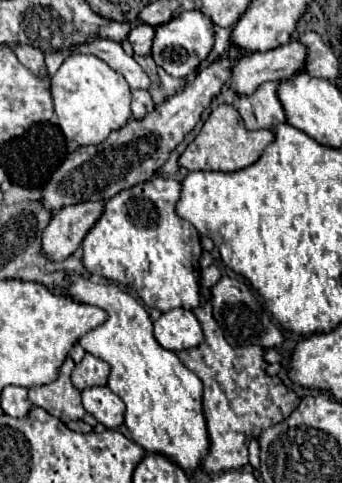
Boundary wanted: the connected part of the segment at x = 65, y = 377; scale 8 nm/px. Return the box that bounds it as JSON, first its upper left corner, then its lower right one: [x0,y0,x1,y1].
[29,358,85,422]

